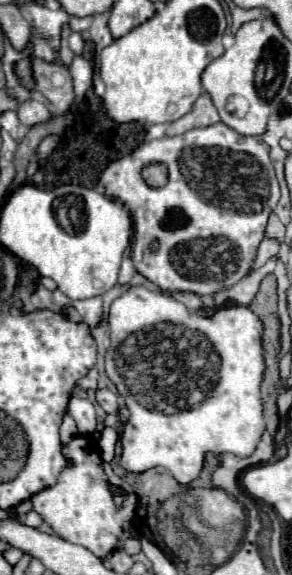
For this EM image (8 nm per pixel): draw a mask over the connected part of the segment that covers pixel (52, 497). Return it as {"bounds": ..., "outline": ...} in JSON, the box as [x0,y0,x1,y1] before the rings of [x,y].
{"bounds":[32,436,136,558],"outline":[[[76,436],[72,442],[68,442],[66,446],[62,446],[62,454],[66,458],[66,462],[72,462],[72,464],[66,464],[64,470],[60,472],[58,476],[58,482],[50,488],[44,488],[42,492],[34,494],[32,496],[32,504],[34,504],[34,510],[42,516],[42,520],[58,534],[62,536],[64,540],[70,540],[74,544],[80,544],[84,548],[90,548],[90,552],[98,554],[100,558],[106,558],[110,552],[116,550],[118,546],[118,538],[122,534],[122,520],[132,520],[134,518],[134,510],[136,510],[136,496],[134,494],[128,494],[128,500],[118,508],[114,504],[114,496],[112,492],[108,492],[108,478],[102,470],[102,460],[100,460],[100,454],[96,448],[90,448],[90,450],[84,450],[82,444],[84,444],[86,438],[82,436]]]}

